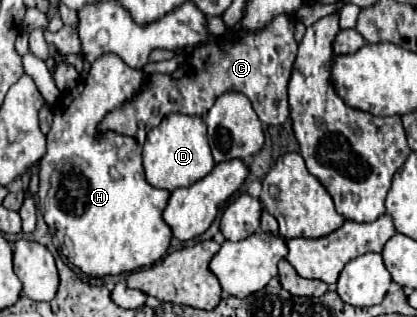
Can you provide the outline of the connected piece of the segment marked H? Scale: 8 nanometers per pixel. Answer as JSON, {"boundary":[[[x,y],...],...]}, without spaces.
{"boundary":[[[107,53],[91,63],[89,71],[79,79],[77,87],[63,95],[53,107],[55,117],[51,131],[47,133],[47,153],[43,155],[39,167],[39,173],[49,177],[51,183],[41,211],[45,223],[51,227],[51,233],[59,239],[61,251],[67,255],[69,263],[79,267],[89,277],[119,275],[141,267],[151,267],[167,253],[173,239],[171,227],[163,221],[163,209],[171,193],[147,183],[141,165],[141,143],[115,131],[97,135],[97,125],[101,119],[133,99],[143,89],[143,83],[147,83],[143,71],[131,69],[117,55]]]}

